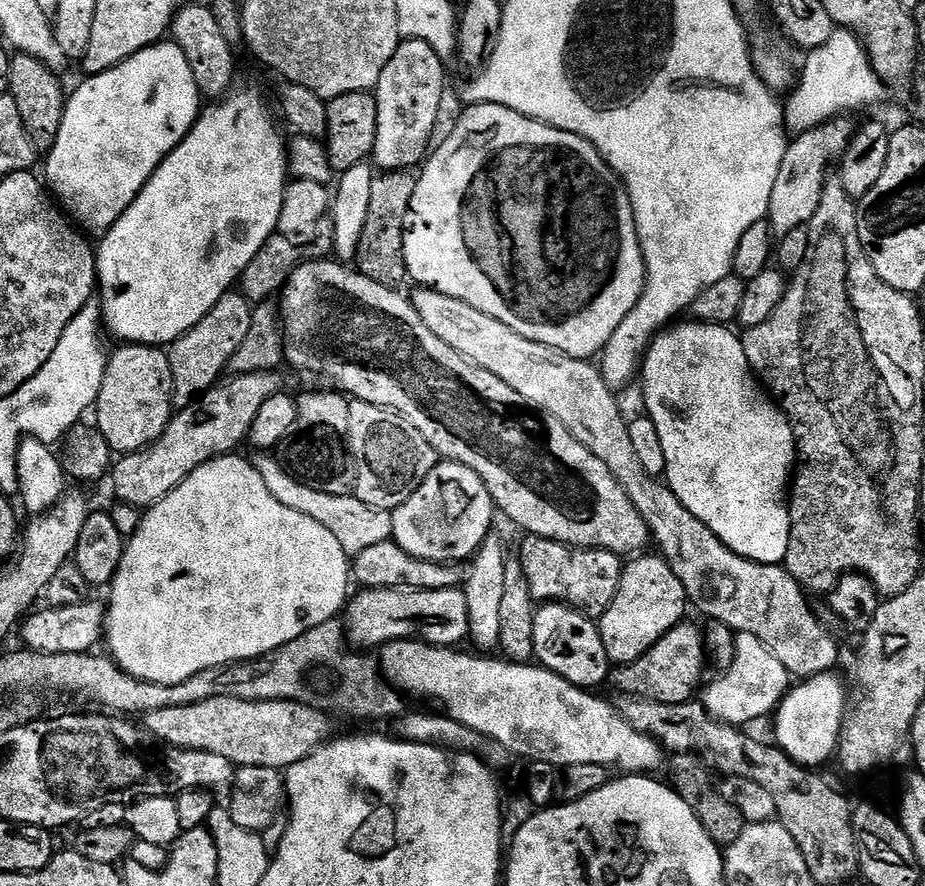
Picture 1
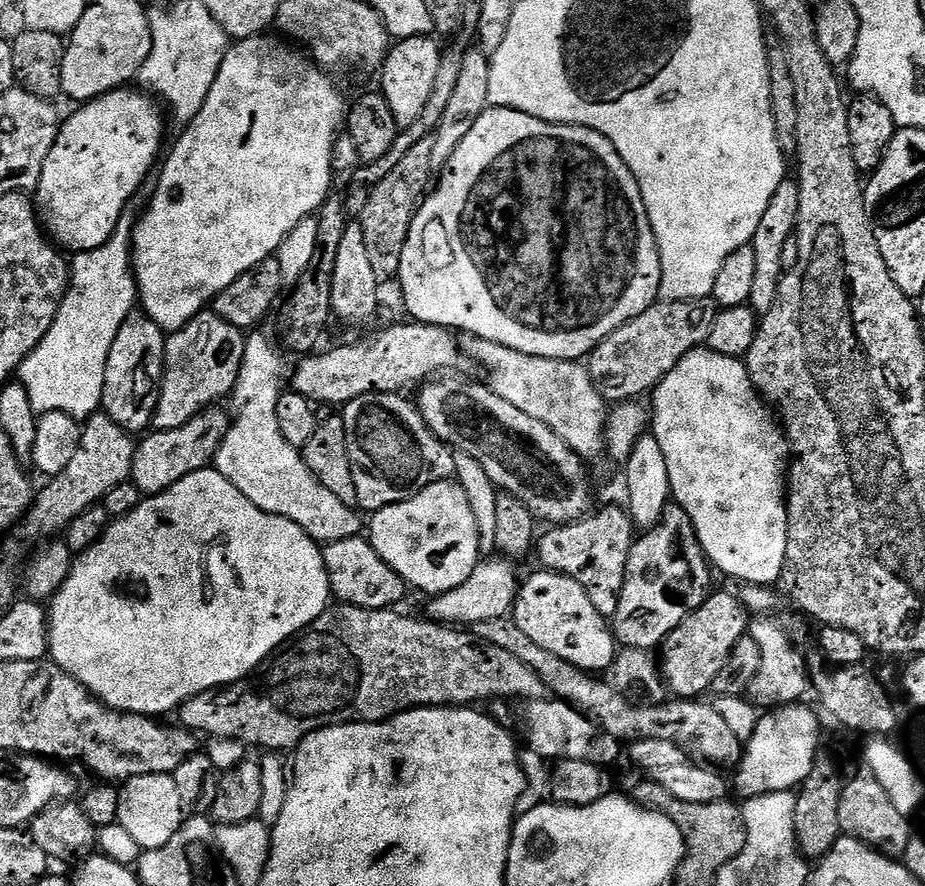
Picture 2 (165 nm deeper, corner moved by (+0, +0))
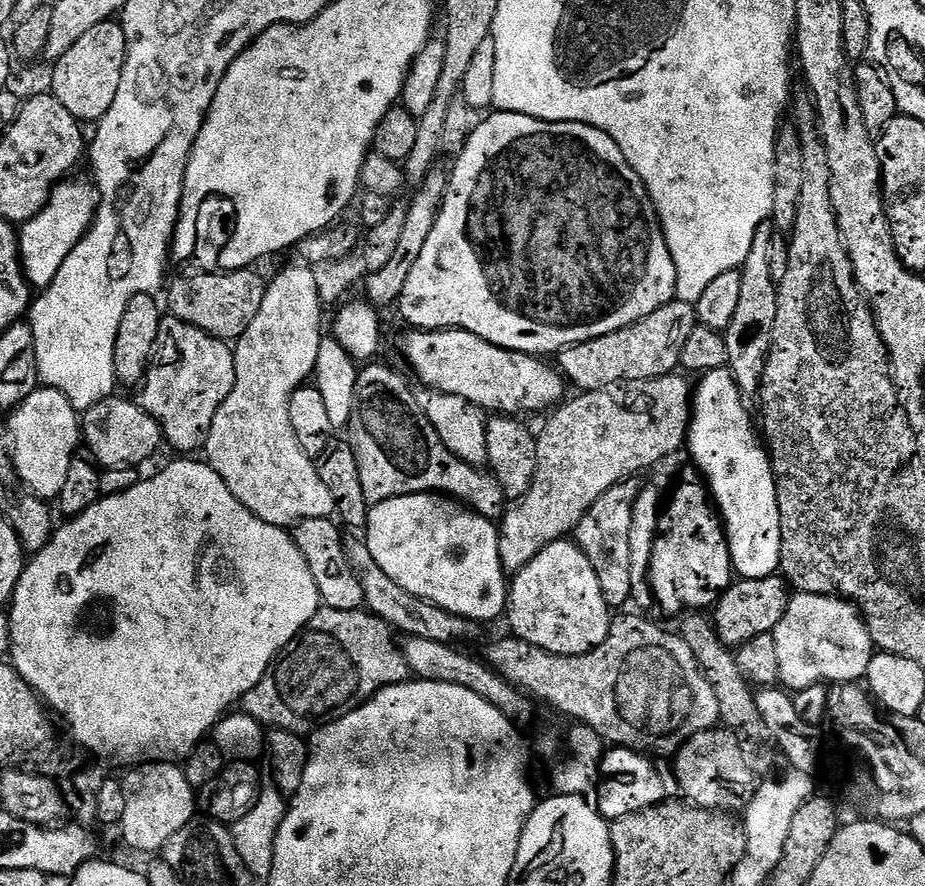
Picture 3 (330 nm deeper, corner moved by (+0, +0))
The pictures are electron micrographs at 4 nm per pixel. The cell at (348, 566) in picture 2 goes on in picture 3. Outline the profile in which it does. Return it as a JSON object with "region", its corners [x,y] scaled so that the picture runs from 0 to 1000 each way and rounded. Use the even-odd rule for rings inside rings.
{"region":[[[349,582],[323,588],[318,596],[320,615],[326,621],[335,646],[344,661],[349,685],[361,688],[390,688],[395,685],[391,657],[376,633],[376,621],[373,606],[368,606],[369,593],[362,586]]]}

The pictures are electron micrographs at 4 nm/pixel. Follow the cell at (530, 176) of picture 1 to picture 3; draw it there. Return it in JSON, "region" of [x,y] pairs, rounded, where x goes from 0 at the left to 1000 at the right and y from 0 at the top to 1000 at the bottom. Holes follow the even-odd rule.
{"region":[[[536,124],[528,130],[524,130],[520,134],[519,141],[511,147],[502,163],[502,167],[492,177],[491,183],[493,183],[493,186],[490,187],[489,194],[486,193],[486,198],[484,199],[484,212],[480,217],[480,229],[476,231],[476,237],[471,240],[468,260],[466,260],[464,269],[461,270],[461,275],[456,279],[456,287],[454,287],[445,307],[443,307],[441,316],[439,316],[438,326],[434,330],[430,348],[432,348],[434,354],[437,356],[437,361],[441,365],[441,368],[450,372],[498,370],[508,377],[517,377],[517,381],[521,381],[539,393],[546,393],[552,397],[566,397],[571,402],[588,404],[591,403],[591,397],[604,400],[618,388],[632,388],[635,384],[641,384],[648,379],[654,379],[661,375],[672,372],[677,368],[681,368],[685,363],[698,359],[698,354],[707,354],[707,350],[711,350],[731,337],[731,301],[729,300],[729,291],[724,287],[722,274],[718,267],[718,258],[714,256],[714,246],[709,242],[709,235],[705,231],[705,225],[694,205],[694,201],[690,201],[690,196],[685,196],[681,183],[677,183],[677,174],[672,174],[672,169],[668,169],[668,160],[664,160],[664,156],[659,156],[659,151],[655,151],[637,140],[590,138],[582,133],[573,133],[569,129],[560,129],[559,126],[542,126]]]}

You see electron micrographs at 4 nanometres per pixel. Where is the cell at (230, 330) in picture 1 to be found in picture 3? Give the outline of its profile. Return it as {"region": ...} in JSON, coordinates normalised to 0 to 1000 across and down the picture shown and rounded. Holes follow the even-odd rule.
{"region":[[[185,354],[173,358],[171,368],[171,386],[169,398],[164,402],[164,410],[160,413],[160,421],[156,423],[156,431],[150,439],[149,454],[162,472],[171,476],[171,481],[177,486],[177,497],[186,500],[195,512],[212,512],[219,507],[227,494],[227,481],[231,481],[231,467],[249,449],[255,430],[255,400],[252,389],[244,384],[238,384],[235,379],[223,372],[216,372],[214,368],[208,368],[205,363],[199,363]]]}

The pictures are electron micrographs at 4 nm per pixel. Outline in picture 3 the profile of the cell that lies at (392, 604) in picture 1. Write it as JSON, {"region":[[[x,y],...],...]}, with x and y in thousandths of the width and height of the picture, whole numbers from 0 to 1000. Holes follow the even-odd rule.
{"region":[[[735,422],[697,429],[686,435],[688,442],[675,442],[665,447],[665,441],[646,442],[628,441],[627,447],[611,450],[591,471],[588,484],[583,484],[579,494],[582,508],[582,527],[573,553],[562,564],[557,565],[546,577],[538,591],[541,603],[541,633],[546,647],[557,648],[571,638],[573,633],[590,616],[601,609],[617,606],[623,599],[625,589],[659,553],[672,542],[691,538],[691,533],[708,526],[712,519],[726,515],[741,505],[744,494],[744,481],[748,472],[746,453],[750,447],[749,439],[738,429]]]}

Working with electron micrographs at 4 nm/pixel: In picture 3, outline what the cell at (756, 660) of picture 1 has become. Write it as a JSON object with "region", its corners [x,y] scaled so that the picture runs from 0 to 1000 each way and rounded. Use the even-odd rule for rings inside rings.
{"region":[[[861,668],[850,684],[845,700],[835,713],[837,725],[841,725],[841,749],[843,752],[843,772],[857,782],[871,779],[881,772],[891,772],[901,767],[901,773],[920,773],[930,770],[938,762],[938,753],[945,739],[943,716],[935,704],[929,686],[919,677],[909,677],[907,673],[885,673],[875,668]]]}

